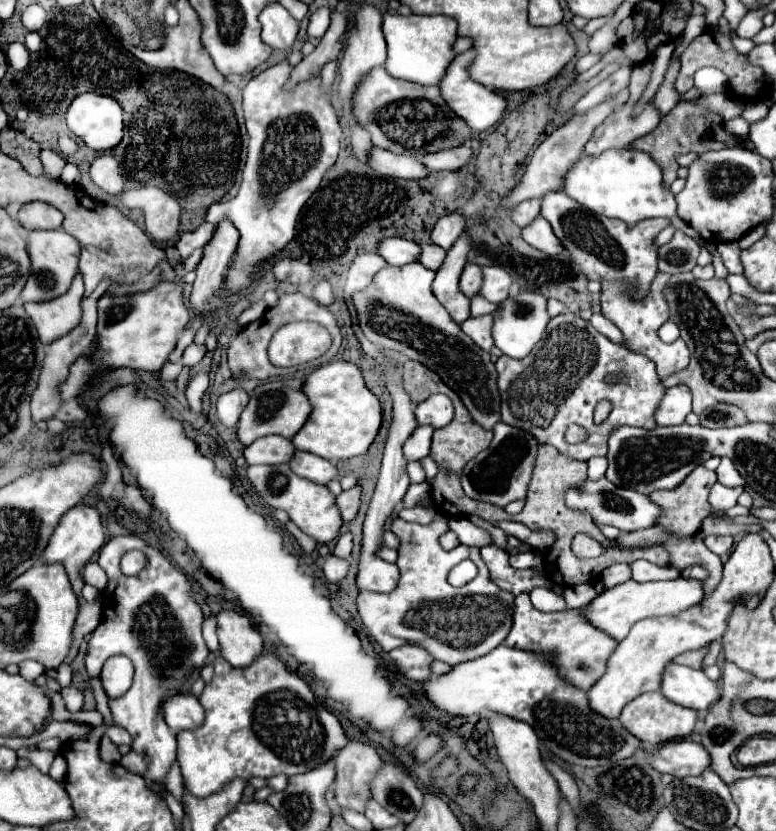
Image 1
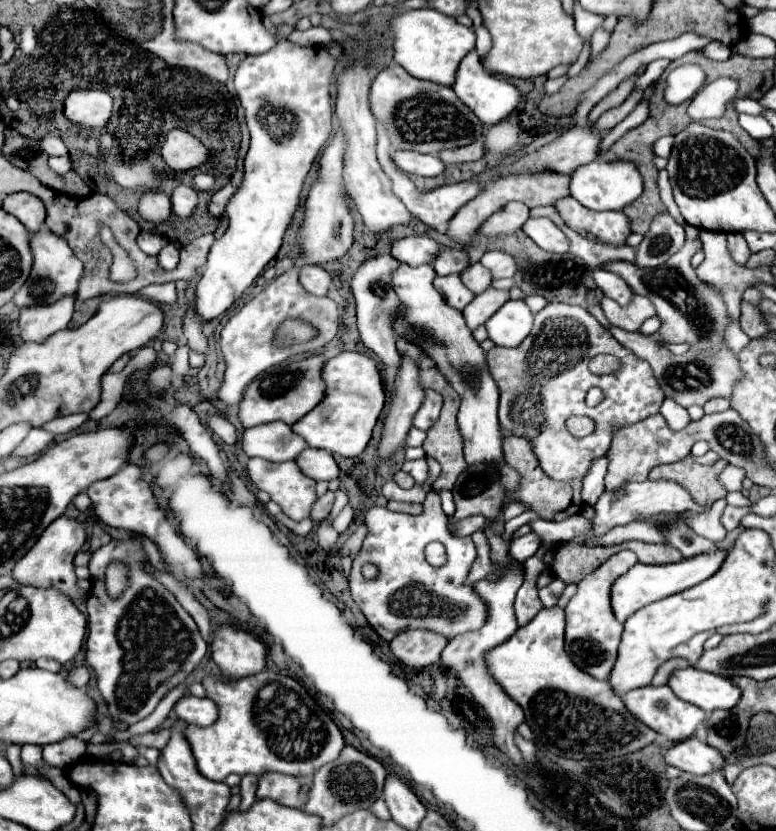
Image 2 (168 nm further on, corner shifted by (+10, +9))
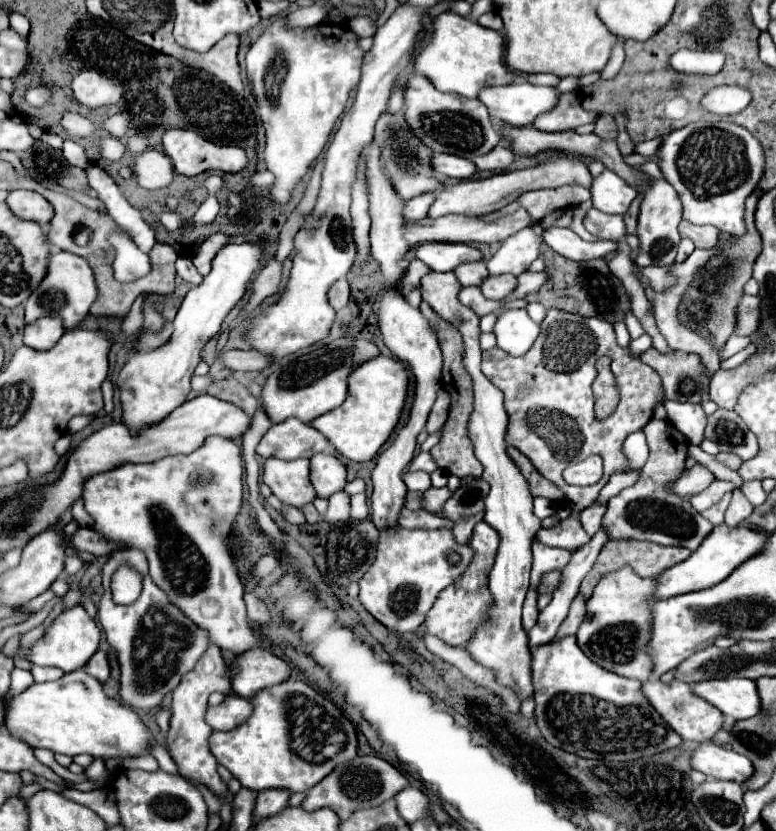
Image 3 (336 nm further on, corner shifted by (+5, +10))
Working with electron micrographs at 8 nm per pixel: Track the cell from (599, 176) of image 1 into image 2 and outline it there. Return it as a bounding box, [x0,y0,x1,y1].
[569,160,643,210]

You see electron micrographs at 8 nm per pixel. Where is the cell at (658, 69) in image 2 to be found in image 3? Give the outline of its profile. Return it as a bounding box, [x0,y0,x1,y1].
[594,115,618,139]

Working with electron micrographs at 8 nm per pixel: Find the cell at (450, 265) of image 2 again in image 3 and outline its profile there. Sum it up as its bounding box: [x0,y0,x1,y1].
[454,261,490,287]

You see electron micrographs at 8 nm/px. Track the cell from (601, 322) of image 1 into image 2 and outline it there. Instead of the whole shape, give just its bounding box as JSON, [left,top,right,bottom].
[605,240,741,408]

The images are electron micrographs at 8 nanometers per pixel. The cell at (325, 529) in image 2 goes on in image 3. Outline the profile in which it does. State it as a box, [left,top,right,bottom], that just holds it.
[324,491,350,525]

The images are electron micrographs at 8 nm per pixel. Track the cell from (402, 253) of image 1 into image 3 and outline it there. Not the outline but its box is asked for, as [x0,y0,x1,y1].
[416,243,482,271]

